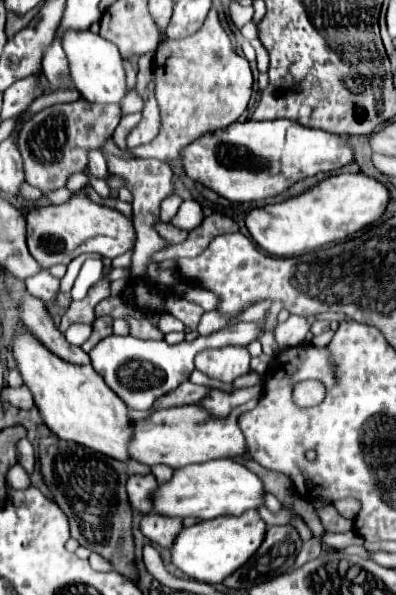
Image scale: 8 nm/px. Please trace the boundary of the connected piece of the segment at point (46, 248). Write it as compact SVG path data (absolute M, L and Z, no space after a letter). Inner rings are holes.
M85 188L71 194L63 204L47 204L31 210L27 216L27 240L31 256L43 266L51 268L55 264L69 264L83 252L95 252L107 258L115 258L127 252L135 244L135 228L129 218L107 204L93 202Z

